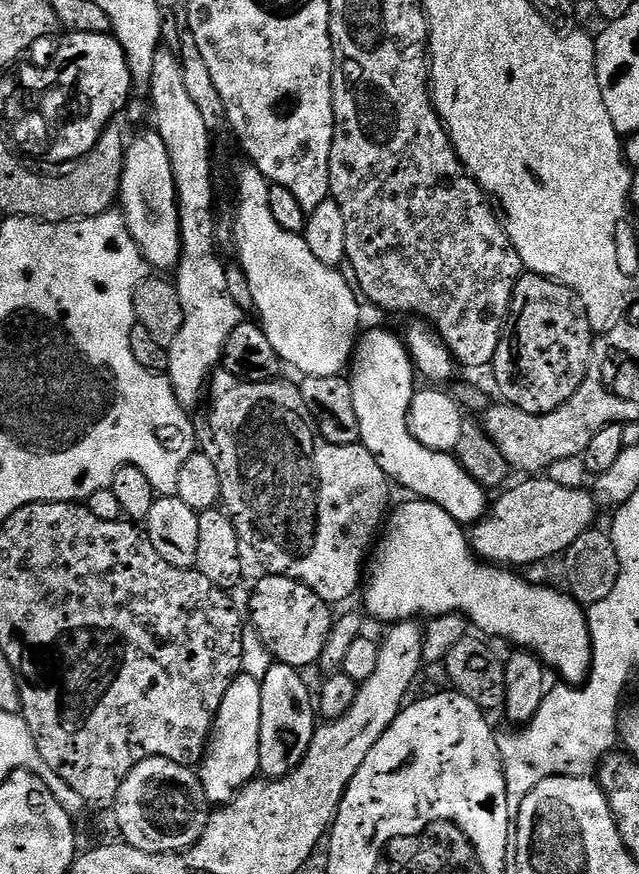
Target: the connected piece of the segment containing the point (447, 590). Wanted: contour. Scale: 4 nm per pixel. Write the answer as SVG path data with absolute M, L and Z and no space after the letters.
M412 498L409 501L409 504L402 505L396 513L393 511L387 517L382 535L371 553L370 563L366 568L366 583L362 588L364 604L369 612L367 615L381 620L384 626L420 618L416 616L424 616L423 618L457 614L467 616L471 627L477 633L485 632L480 634L509 640L510 643L516 644L512 646L517 649L533 652L544 664L545 669L556 668L563 683L573 686L583 684L592 673L592 639L588 629L587 611L579 601L567 591L559 592L556 588L527 584L515 571L504 566L493 566L481 560L473 552L465 529L454 518L450 518L450 514L442 510L442 506L419 498Z

